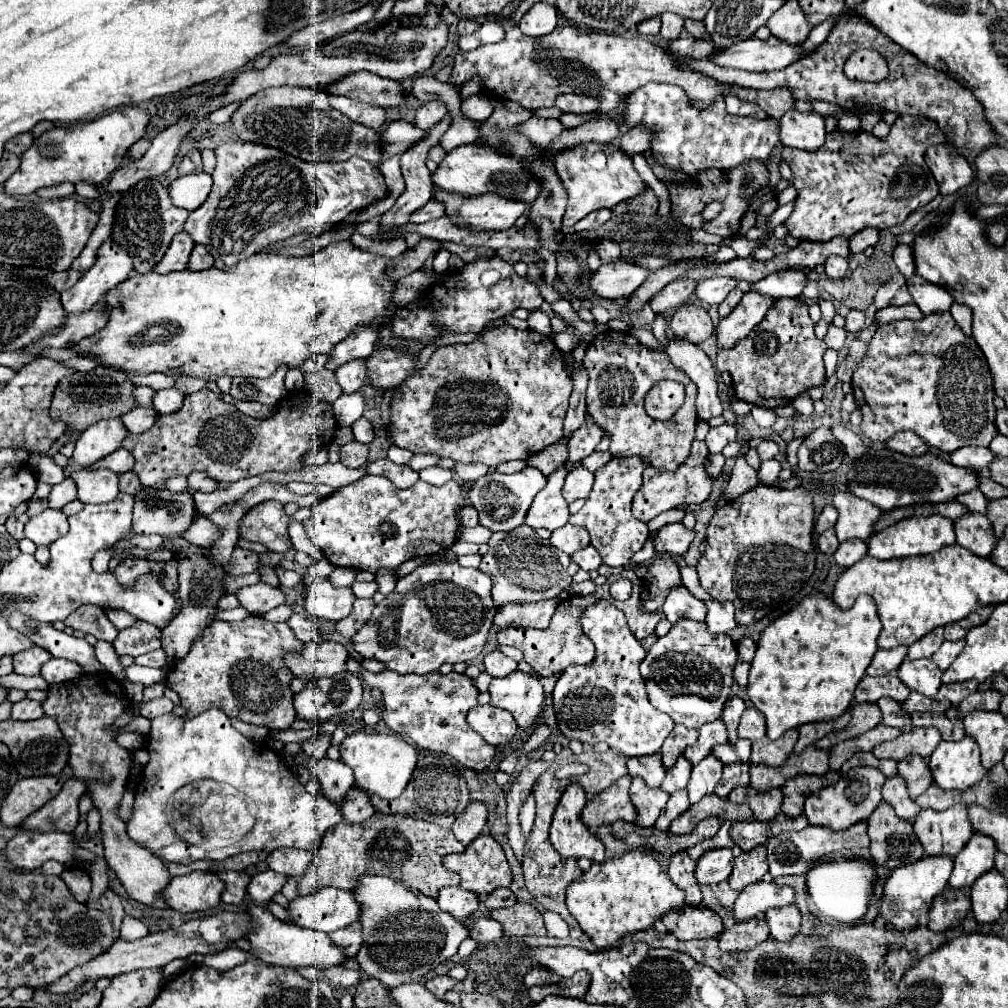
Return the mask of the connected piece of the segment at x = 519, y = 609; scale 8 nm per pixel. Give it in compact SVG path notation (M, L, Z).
M544 599L538 603L524 605L502 605L494 615L494 625L502 627L532 627L532 629L548 629L550 619L556 611L556 599Z

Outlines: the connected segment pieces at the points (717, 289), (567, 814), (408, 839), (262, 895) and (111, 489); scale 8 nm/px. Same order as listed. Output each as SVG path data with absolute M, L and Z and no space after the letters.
M714 275L710 279L698 281L696 285L696 297L698 301L710 303L710 305L718 305L720 301L724 301L724 297L736 287L736 279L734 277L722 277L722 275Z
M570 783L556 807L550 827L550 841L554 849L564 857L586 857L590 861L604 861L602 841L588 831L580 821L580 813L586 805L586 793L582 785Z
M376 813L358 825L342 821L322 837L322 845L312 865L298 881L298 895L312 895L322 887L352 889L362 875L386 875L436 899L436 891L442 887L460 885L460 875L448 871L442 865L442 859L444 855L462 849L464 845L456 841L450 829L436 827L424 819Z
M272 869L264 871L264 873L256 873L248 885L248 895L256 901L256 903L266 903L270 901L276 893L280 893L280 889L286 883L286 875L276 873Z
M80 469L72 473L82 503L108 503L120 495L120 475L110 469Z

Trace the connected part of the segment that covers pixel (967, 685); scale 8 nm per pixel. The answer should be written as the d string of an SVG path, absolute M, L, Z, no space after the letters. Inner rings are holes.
M962 681L962 683L956 683L956 685L942 685L942 687L938 689L936 699L938 699L938 701L948 699L952 705L958 705L964 697L972 695L972 693L976 691L976 687L978 687L976 681Z

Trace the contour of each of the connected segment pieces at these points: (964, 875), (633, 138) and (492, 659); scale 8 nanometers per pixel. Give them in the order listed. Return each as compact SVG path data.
M974 833L964 849L954 857L954 869L948 885L954 889L970 887L982 873L994 867L996 845L992 845L992 837L980 837Z
M636 127L630 129L622 135L620 139L620 147L624 149L624 153L628 155L636 155L636 153L646 153L650 149L650 131L644 127Z
M492 651L484 657L484 667L492 677L504 677L516 669L516 661L502 655L500 651Z

